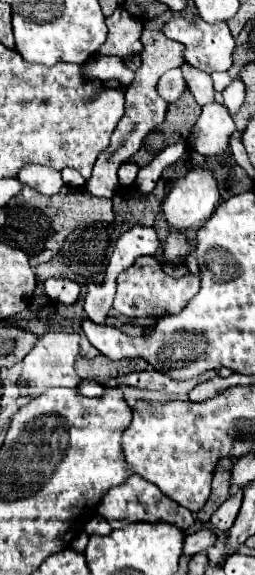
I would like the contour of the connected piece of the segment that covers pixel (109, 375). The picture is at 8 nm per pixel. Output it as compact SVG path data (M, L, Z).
M96 356L94 360L82 360L80 358L76 362L76 370L78 370L78 376L80 378L92 376L102 386L106 386L108 380L114 380L118 376L124 376L124 374L134 372L134 368L144 370L146 368L146 362L142 362L142 360L136 360L136 362L130 362L130 360L114 362L114 360L108 360L106 356Z

